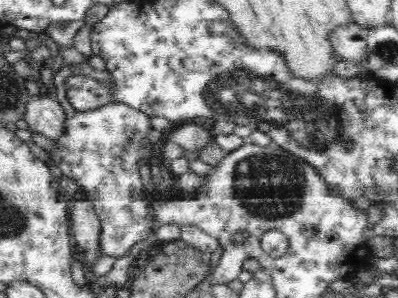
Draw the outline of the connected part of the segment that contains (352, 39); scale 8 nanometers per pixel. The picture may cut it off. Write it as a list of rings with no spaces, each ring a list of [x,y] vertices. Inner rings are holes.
[[[346,22],[346,24],[334,26],[326,34],[326,39],[330,41],[336,56],[356,62],[356,60],[364,59],[367,54],[365,38],[368,33],[369,31],[362,29],[356,23]]]

